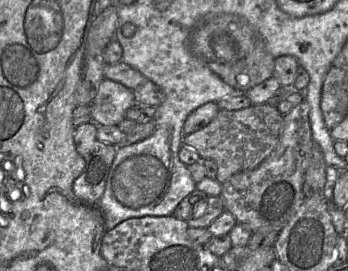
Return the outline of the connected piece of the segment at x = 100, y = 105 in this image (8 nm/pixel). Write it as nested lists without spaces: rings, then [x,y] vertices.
[[[104,78],[90,107],[91,119],[97,126],[118,125],[135,103],[133,90]]]

